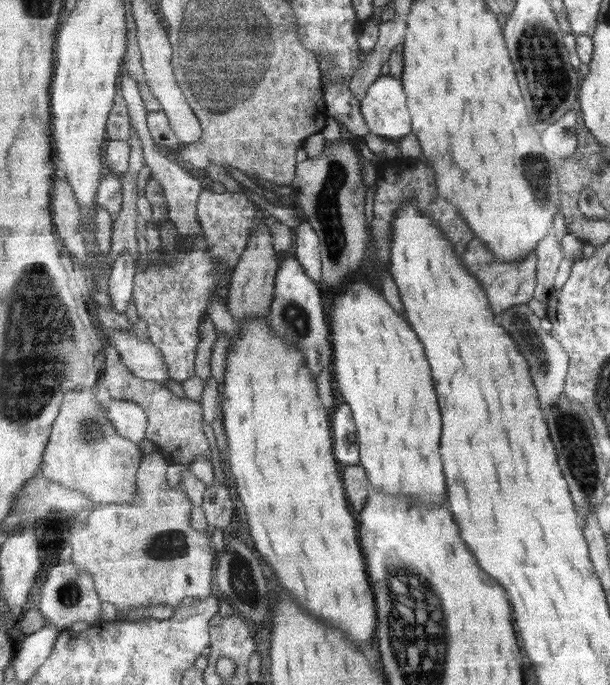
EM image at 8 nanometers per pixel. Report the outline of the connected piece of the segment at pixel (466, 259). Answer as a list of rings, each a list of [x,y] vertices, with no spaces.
[[[473,240],[467,248],[467,252],[461,257],[463,264],[473,273],[481,282],[490,298],[491,308],[494,314],[501,315],[505,310],[513,306],[525,305],[535,294],[537,288],[538,276],[537,265],[539,262],[538,252],[535,250],[527,255],[522,261],[506,263],[498,259],[492,252],[487,250],[487,244],[481,240]]]

